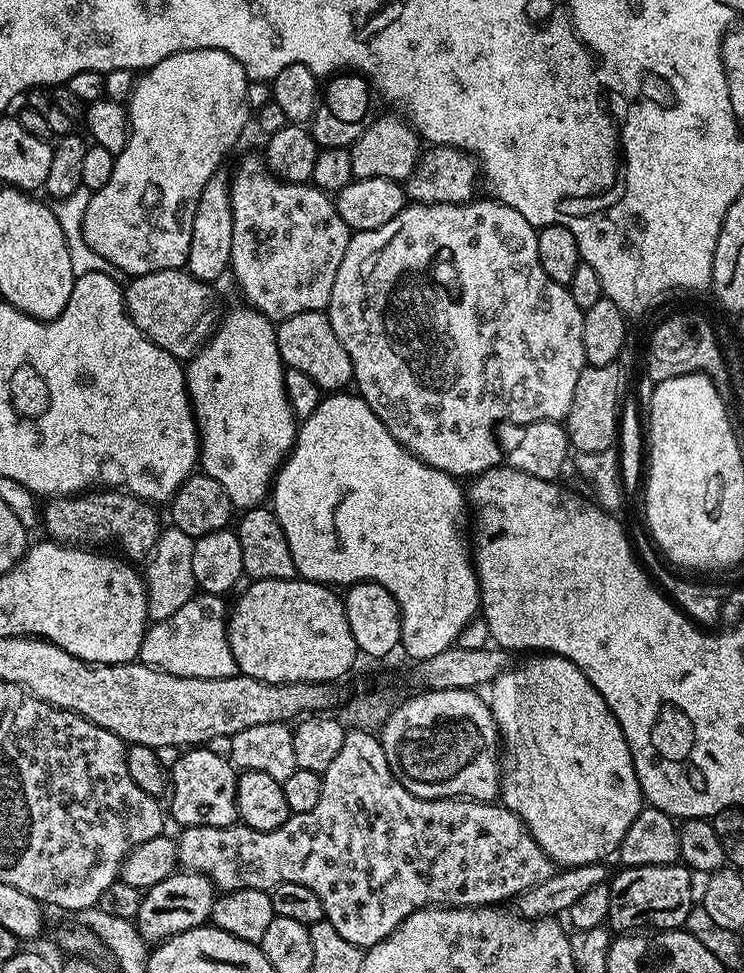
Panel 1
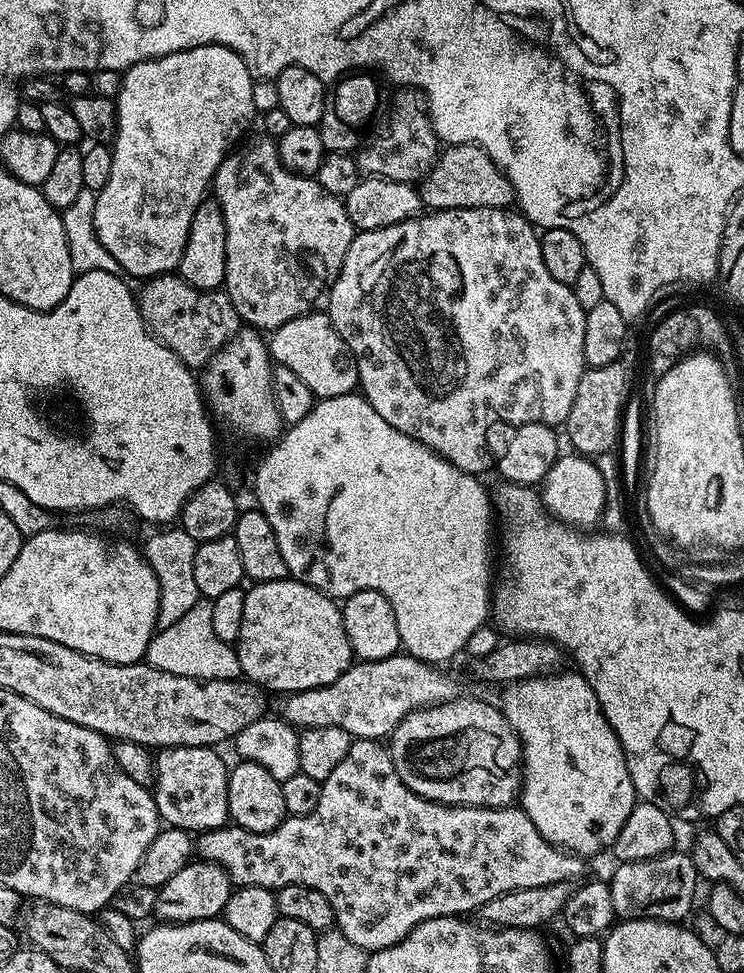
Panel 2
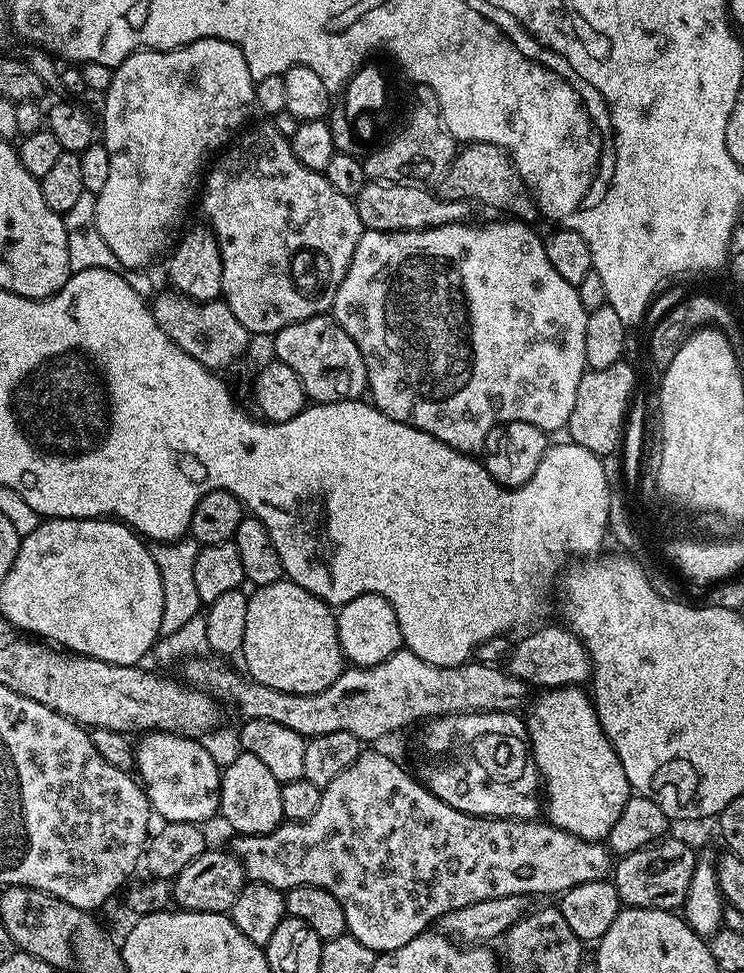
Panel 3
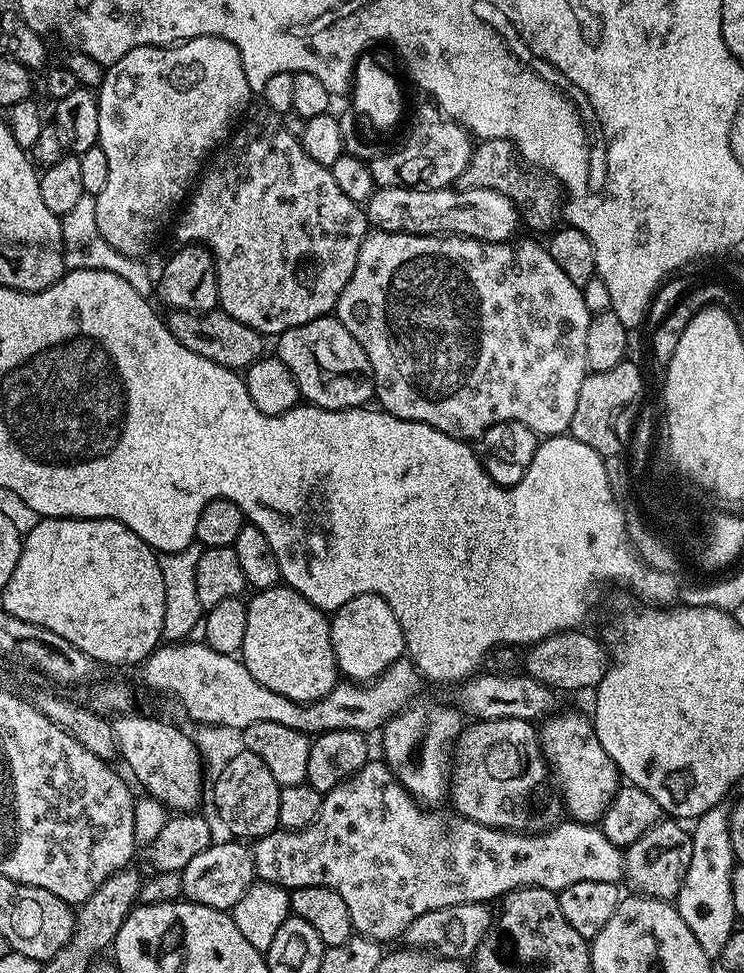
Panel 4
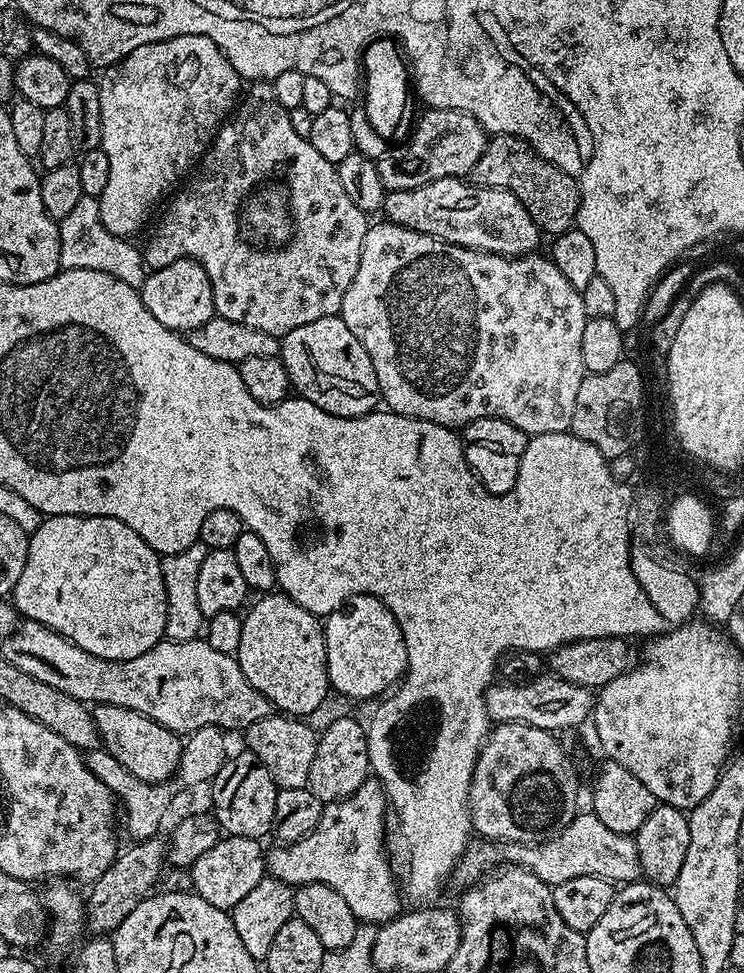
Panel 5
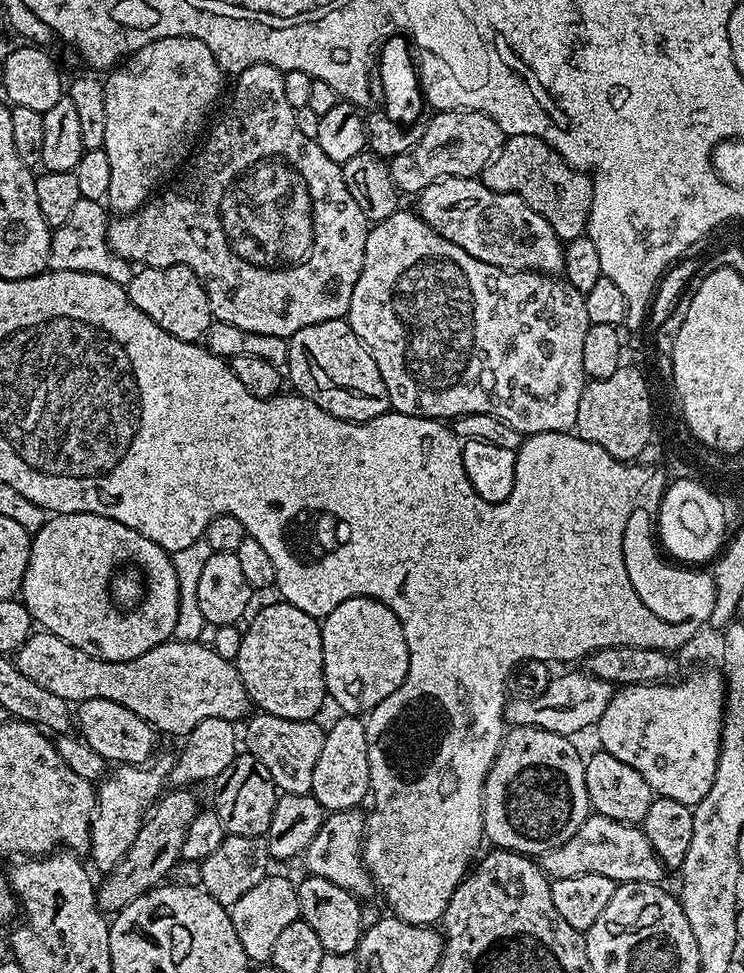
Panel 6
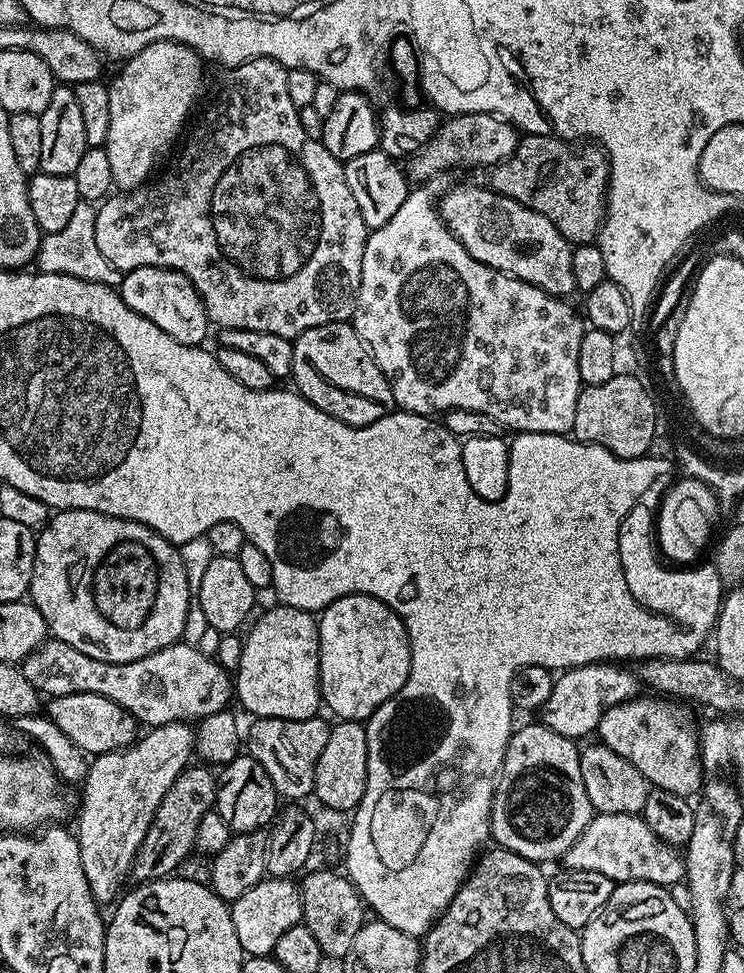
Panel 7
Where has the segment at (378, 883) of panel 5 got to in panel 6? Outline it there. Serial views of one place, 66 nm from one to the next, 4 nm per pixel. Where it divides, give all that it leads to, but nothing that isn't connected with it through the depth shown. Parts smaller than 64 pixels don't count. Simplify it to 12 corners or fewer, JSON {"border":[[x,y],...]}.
{"border":[[327,813],[302,857],[357,898],[374,892],[365,813]]}

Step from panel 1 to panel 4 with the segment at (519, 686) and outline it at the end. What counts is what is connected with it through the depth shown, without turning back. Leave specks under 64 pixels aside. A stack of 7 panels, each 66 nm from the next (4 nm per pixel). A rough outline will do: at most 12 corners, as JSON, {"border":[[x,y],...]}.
{"border":[[591,719],[543,721],[540,748],[571,819],[597,823],[622,787]]}

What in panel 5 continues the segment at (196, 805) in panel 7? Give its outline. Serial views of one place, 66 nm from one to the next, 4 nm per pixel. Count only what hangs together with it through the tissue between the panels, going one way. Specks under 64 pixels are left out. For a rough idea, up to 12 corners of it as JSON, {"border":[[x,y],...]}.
{"border":[[133,843],[86,892],[86,928],[111,934],[161,883],[166,844]]}

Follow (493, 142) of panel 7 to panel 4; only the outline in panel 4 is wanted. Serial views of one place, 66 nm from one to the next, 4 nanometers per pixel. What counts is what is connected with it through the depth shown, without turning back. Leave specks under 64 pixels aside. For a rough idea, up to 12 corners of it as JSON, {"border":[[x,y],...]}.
{"border":[[429,106],[401,148],[371,157],[377,188],[446,188],[472,133]]}

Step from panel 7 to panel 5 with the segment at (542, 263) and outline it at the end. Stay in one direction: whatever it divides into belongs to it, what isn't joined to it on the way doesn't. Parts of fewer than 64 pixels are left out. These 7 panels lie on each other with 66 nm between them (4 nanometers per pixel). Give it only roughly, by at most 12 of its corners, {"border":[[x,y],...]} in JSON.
{"border":[[438,178],[388,192],[387,223],[495,256],[542,239],[501,188]]}

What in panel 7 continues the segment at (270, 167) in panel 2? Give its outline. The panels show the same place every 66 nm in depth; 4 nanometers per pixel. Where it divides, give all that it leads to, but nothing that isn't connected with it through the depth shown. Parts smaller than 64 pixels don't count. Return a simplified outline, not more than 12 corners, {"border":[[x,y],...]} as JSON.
{"border":[[227,69],[110,266],[217,329],[351,321],[370,229],[288,69]]}

